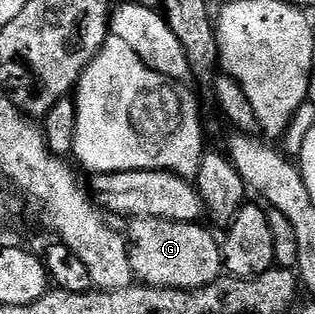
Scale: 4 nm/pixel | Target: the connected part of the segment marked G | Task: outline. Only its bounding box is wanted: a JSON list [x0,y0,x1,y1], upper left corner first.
[126,218,222,290]

